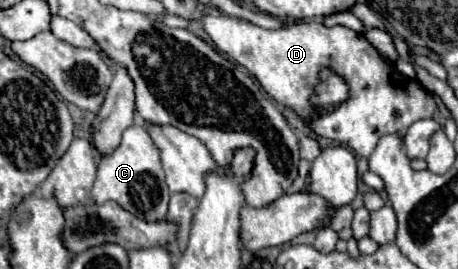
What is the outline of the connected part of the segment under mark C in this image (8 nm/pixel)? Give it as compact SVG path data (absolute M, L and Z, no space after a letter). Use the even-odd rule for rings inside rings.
M130 126L124 132L122 144L114 150L114 154L102 156L98 166L98 176L90 194L96 204L114 200L124 210L146 222L164 220L164 214L168 212L170 190L164 180L164 170L160 166L156 146L152 146L152 140L148 138L148 132L142 126Z

